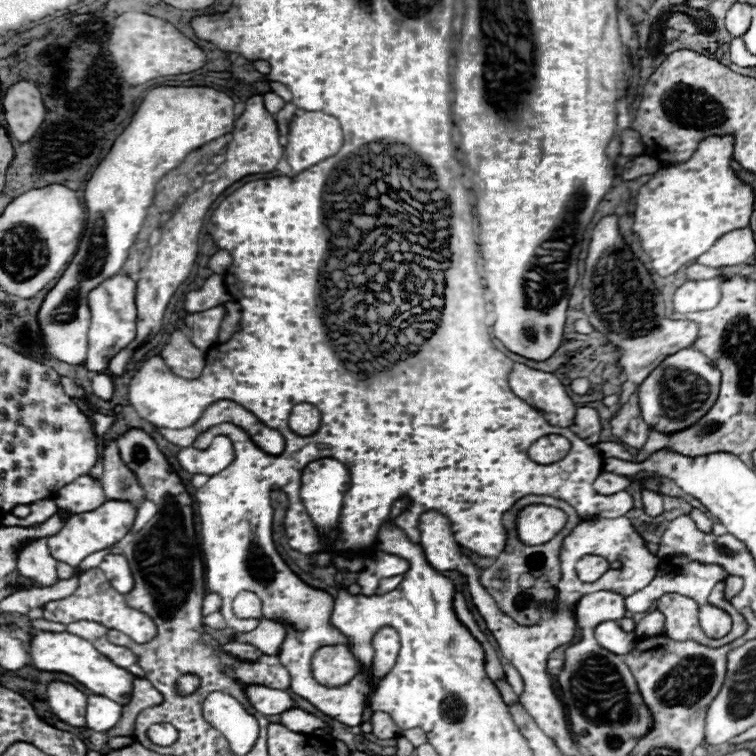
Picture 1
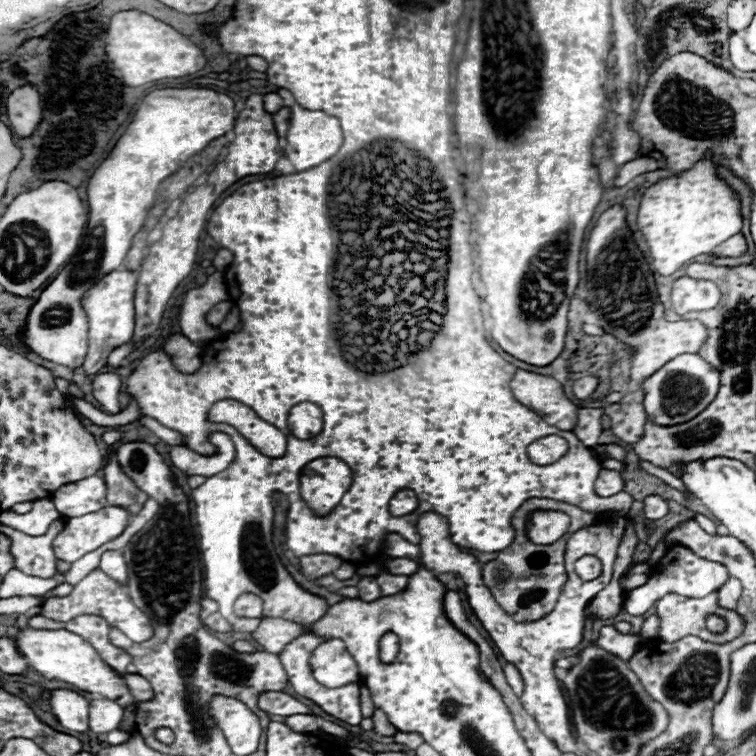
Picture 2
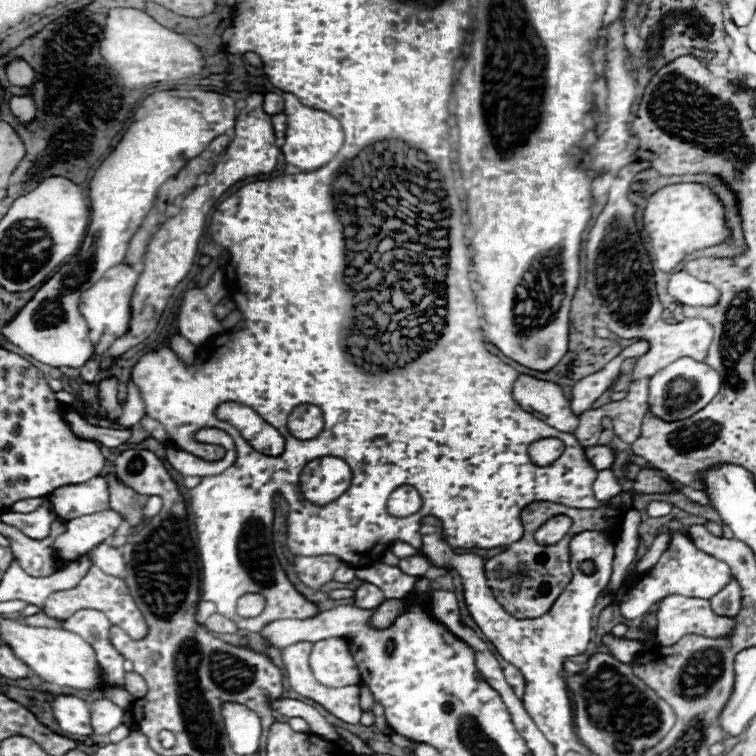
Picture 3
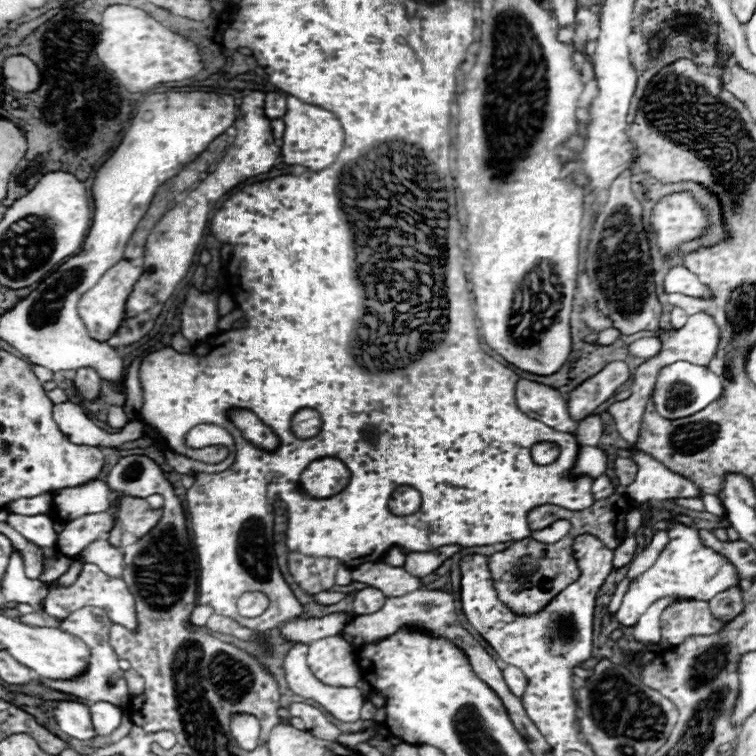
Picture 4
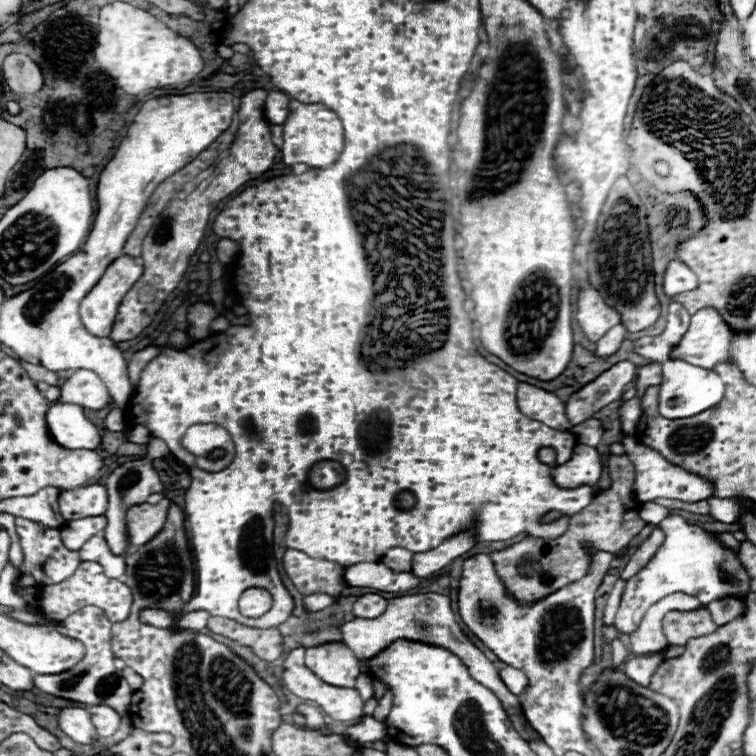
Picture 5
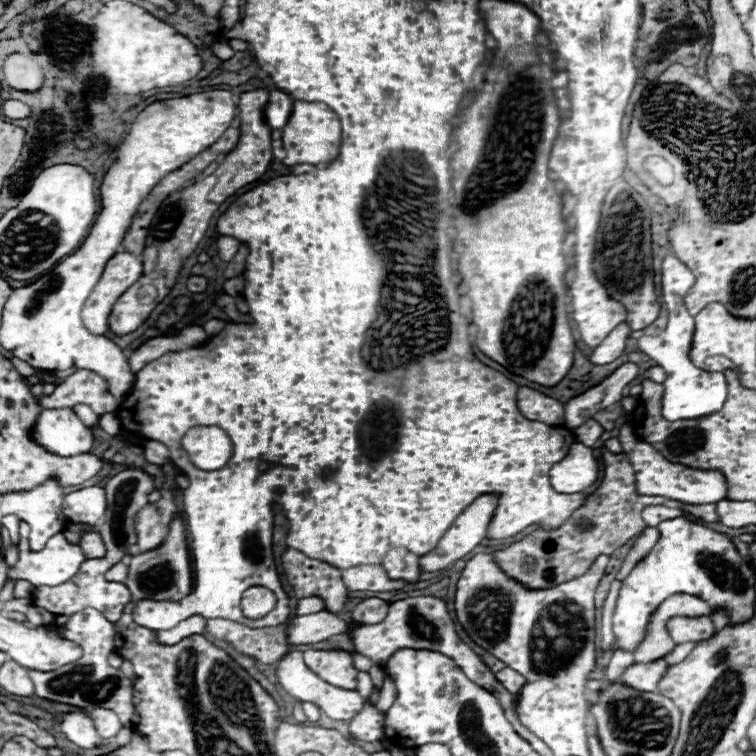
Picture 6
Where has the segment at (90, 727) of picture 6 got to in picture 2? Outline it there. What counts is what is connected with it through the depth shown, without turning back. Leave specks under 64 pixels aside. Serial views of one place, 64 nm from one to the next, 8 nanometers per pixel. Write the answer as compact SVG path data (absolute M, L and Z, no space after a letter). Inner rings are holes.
M56 688L50 692L50 708L58 722L74 732L88 730L88 700L74 690Z

